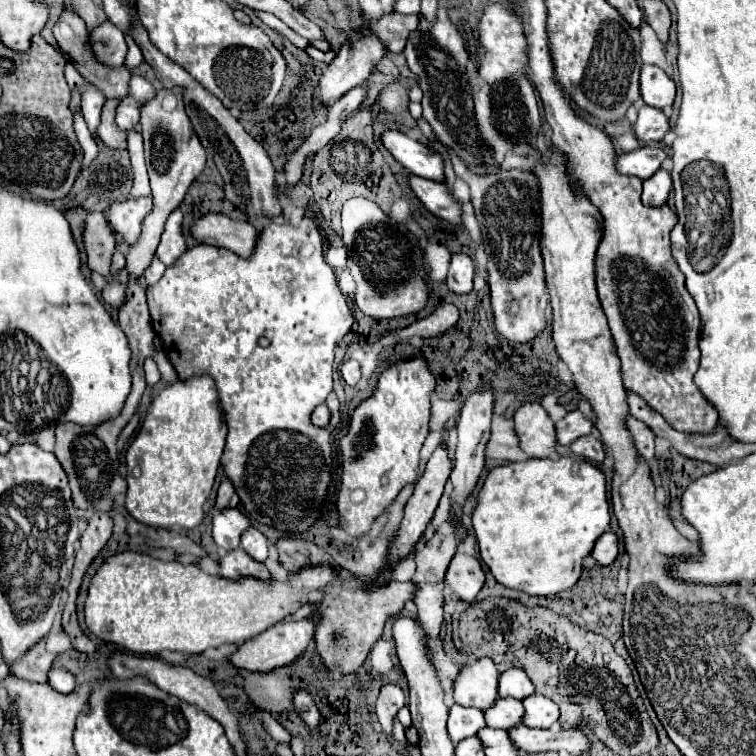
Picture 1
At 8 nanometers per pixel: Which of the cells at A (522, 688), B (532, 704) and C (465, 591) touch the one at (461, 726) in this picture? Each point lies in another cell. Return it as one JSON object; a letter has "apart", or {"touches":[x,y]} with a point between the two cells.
{"A":"apart","B":"apart","C":"apart"}

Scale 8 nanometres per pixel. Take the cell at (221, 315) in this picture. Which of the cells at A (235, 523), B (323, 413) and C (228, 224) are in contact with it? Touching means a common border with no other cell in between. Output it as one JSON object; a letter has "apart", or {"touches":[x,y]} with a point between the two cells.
{"A":{"touches":[245,512]},"B":{"touches":[313,422]},"C":{"touches":[233,251]}}

